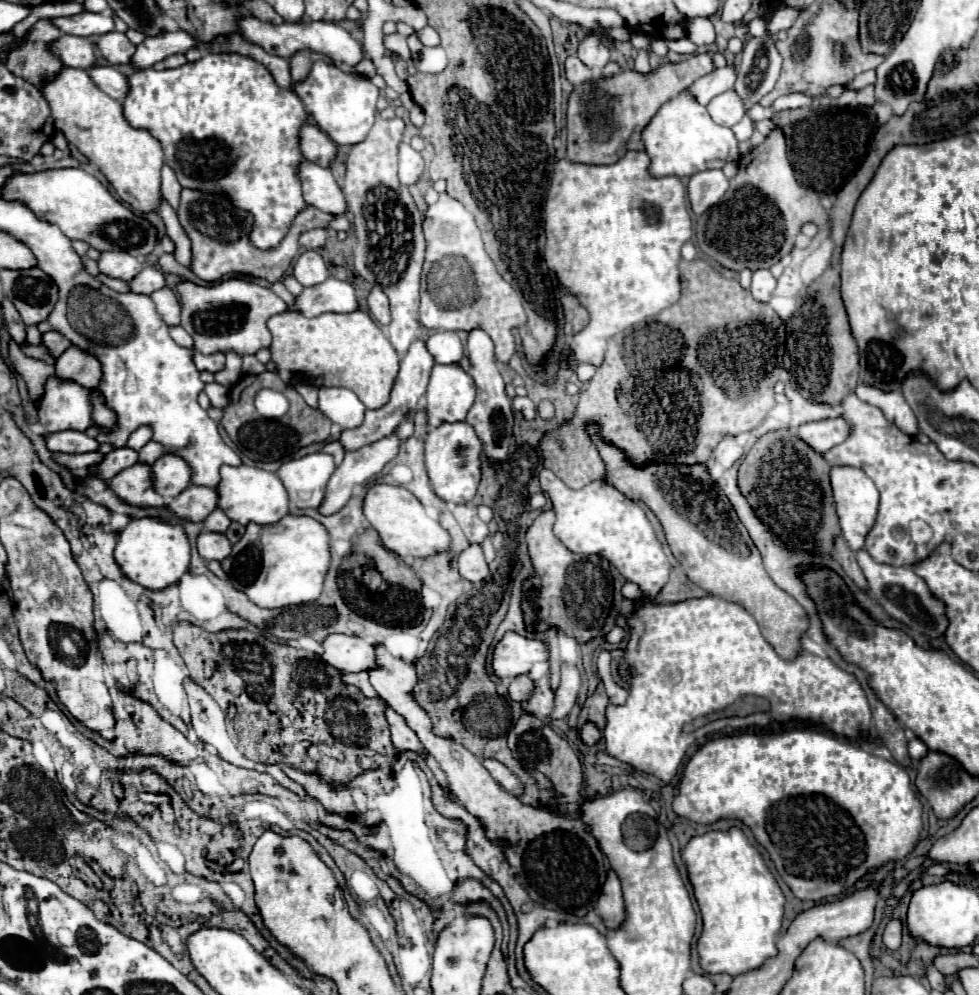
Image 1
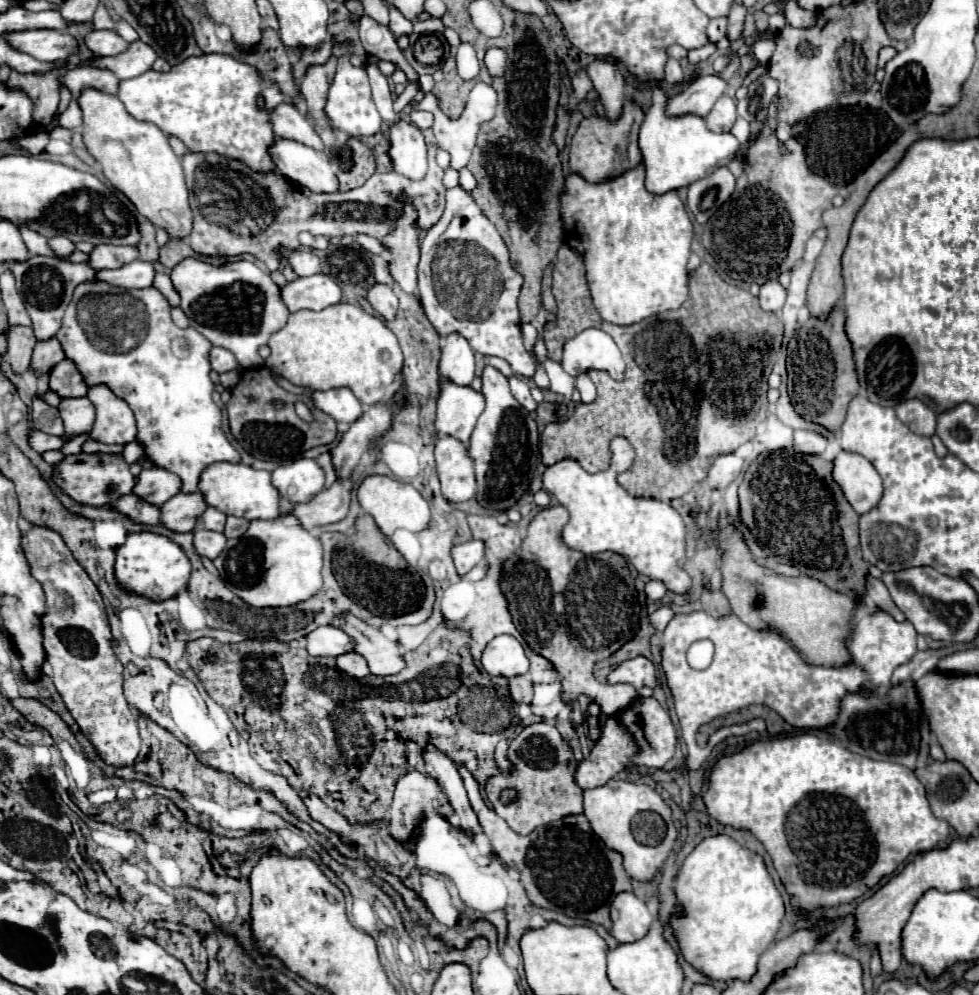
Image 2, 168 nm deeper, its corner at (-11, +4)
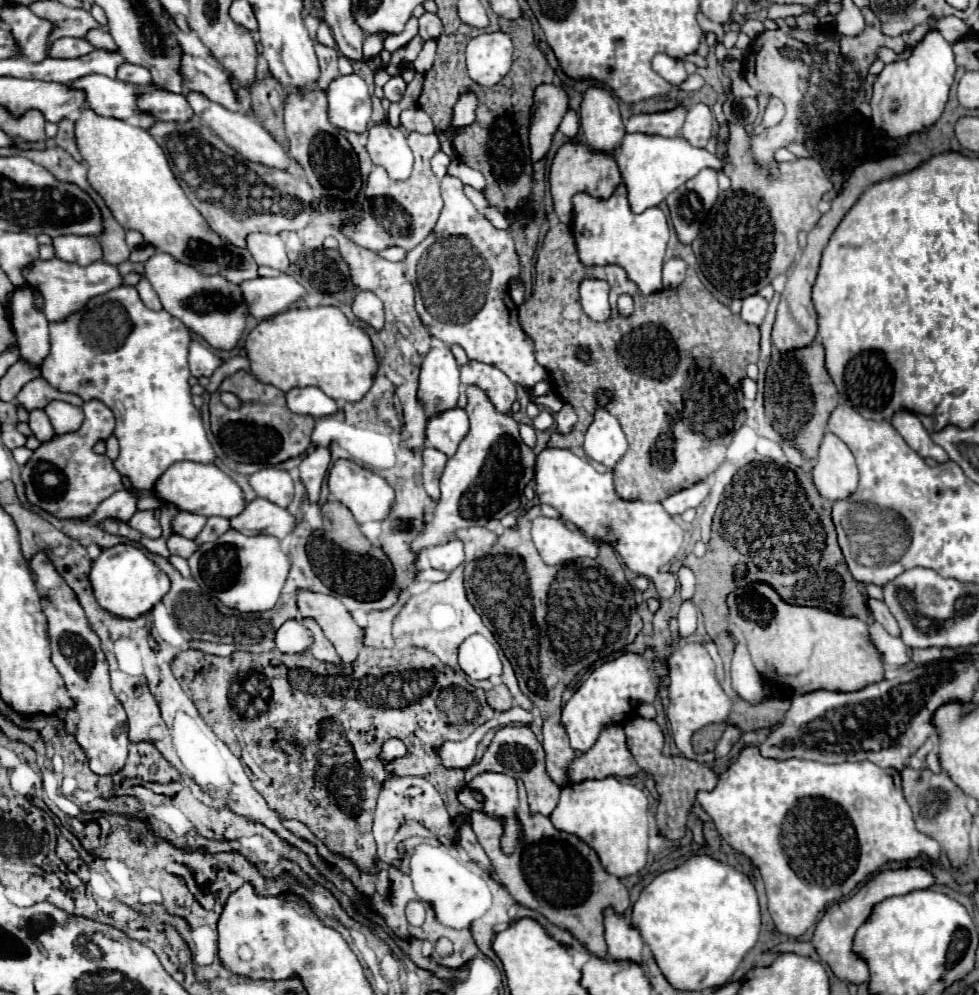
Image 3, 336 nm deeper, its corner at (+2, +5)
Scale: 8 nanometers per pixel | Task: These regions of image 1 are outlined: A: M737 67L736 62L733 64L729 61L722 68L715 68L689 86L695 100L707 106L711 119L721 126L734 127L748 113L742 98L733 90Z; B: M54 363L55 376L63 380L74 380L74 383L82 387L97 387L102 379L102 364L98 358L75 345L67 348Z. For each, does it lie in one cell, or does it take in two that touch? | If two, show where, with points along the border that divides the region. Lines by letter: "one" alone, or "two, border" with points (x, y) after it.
A: two, border (732, 89), (730, 88), (718, 93), (707, 105)
B: one

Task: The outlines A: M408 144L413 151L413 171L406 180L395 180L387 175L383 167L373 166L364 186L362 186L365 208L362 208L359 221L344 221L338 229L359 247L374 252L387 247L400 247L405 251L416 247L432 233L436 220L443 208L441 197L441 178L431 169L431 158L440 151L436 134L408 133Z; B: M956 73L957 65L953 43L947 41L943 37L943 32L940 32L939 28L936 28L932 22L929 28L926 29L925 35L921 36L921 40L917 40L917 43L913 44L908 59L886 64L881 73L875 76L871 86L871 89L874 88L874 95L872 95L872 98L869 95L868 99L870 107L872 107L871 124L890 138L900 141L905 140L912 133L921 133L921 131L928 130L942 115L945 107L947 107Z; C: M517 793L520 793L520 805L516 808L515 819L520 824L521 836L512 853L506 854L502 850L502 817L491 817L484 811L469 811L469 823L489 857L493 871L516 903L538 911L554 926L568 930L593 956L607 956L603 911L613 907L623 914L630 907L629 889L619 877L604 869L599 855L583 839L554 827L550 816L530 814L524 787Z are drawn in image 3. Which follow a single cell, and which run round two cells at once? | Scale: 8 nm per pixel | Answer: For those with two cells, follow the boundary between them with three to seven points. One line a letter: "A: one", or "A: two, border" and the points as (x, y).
A: one
B: one
C: one

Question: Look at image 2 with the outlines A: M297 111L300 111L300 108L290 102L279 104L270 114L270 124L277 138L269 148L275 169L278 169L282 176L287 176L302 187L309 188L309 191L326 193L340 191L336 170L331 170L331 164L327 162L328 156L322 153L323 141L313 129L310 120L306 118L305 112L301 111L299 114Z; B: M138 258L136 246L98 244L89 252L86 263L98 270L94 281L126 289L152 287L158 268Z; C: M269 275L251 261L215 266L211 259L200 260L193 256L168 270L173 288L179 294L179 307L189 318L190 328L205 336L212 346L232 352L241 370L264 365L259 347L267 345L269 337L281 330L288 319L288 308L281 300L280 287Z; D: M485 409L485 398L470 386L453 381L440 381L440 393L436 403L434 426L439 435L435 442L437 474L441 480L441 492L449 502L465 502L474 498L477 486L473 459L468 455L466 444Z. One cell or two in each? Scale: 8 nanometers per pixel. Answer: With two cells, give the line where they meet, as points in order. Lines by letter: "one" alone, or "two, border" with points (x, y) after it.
A: two, border (277, 138), (294, 139), (321, 151)
B: two, border (138, 259), (124, 263), (119, 267), (101, 268), (98, 271)
C: one
D: two, border (439, 435), (441, 433), (452, 435), (465, 445)

